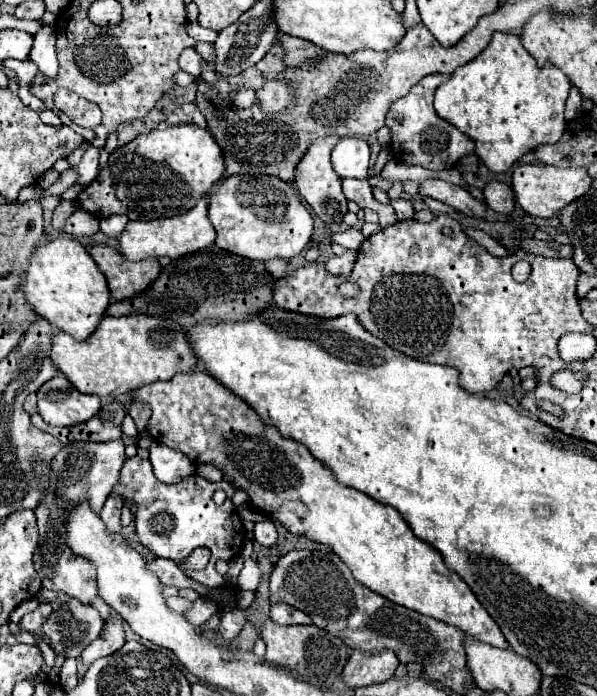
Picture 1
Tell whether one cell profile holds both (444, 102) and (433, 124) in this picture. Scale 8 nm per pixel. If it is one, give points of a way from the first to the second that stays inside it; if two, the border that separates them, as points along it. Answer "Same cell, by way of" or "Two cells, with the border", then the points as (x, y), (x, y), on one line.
Two cells, with the border (449, 75), (448, 81), (444, 82), (436, 90), (433, 107), (444, 120), (459, 128), (461, 133), (466, 134), (468, 138), (474, 141), (475, 153)

